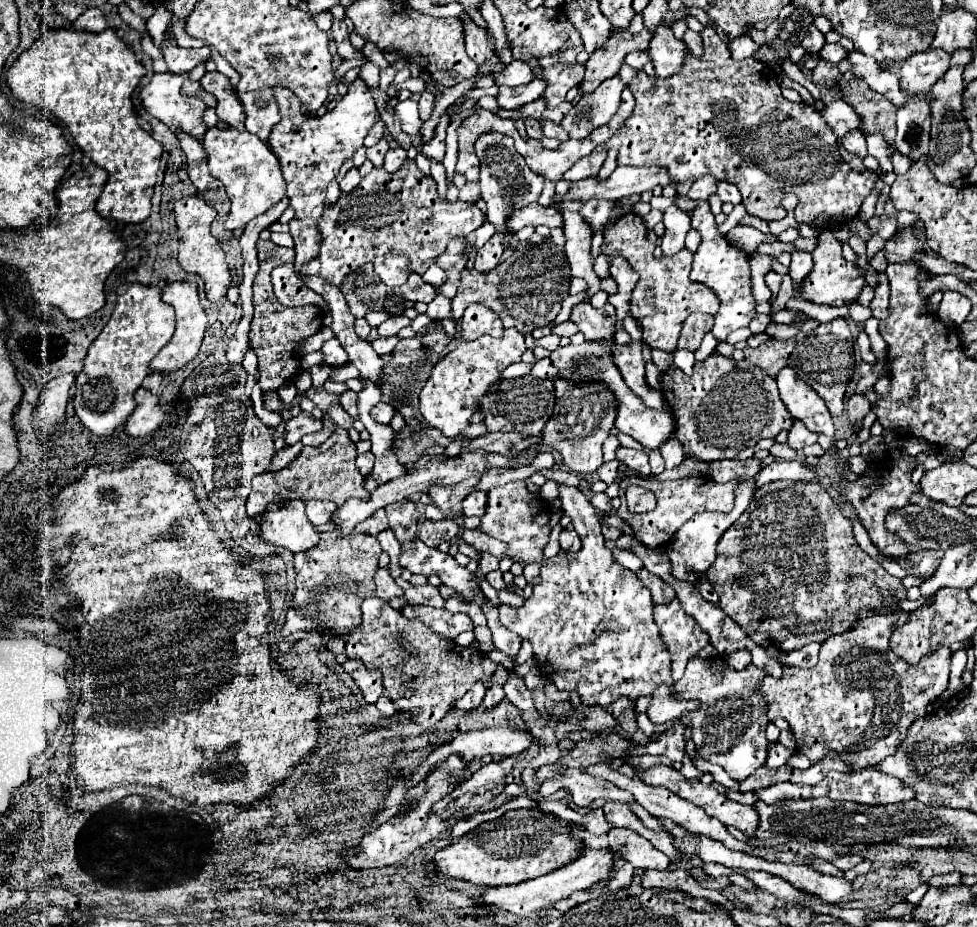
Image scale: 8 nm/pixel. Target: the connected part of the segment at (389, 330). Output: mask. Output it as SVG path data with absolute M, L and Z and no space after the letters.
M388 319L378 327L378 333L380 335L396 335L406 325L410 325L410 319Z

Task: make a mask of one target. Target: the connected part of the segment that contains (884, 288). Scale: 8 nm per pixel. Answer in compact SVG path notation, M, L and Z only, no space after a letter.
M877 272L876 277L880 283L874 287L874 299L870 301L870 311L876 319L884 319L886 307L889 305L890 287L886 274Z

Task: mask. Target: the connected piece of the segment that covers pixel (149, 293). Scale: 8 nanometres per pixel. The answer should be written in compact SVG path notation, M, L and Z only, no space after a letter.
M132 283L118 293L112 317L92 341L84 359L84 369L76 377L72 405L86 429L102 437L114 435L114 431L126 423L136 407L134 393L142 385L142 379L150 373L152 357L164 347L164 343L170 341L172 333L174 309L160 299L158 287Z

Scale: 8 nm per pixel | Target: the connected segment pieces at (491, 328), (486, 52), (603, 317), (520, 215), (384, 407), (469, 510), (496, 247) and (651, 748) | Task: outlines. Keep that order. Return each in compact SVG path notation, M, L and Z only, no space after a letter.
M474 303L464 311L464 317L460 321L460 335L458 337L462 341L478 339L484 333L488 333L492 337L502 337L502 329L504 329L502 321L494 311L490 311L484 305Z
M460 15L460 19L464 21L464 33L466 33L466 51L468 55L478 63L478 65L486 65L490 69L492 75L502 73L506 69L506 65L492 53L492 47L488 43L488 35L486 29L468 23L464 15Z
M580 301L572 307L570 319L578 325L586 339L612 339L612 325L616 321L616 313L610 303L596 309L588 301Z
M532 203L506 217L506 227L512 231L518 231L526 225L548 225L550 229L562 227L562 215L558 213L556 207L542 207L540 203Z
M376 403L374 407L372 407L372 411L370 411L370 415L372 415L372 419L374 421L378 421L378 423L390 423L390 419L392 419L392 415L394 415L394 407L390 405L390 403Z
M472 491L464 499L464 503L462 503L462 513L466 517L470 517L470 515L482 517L486 513L486 503L488 503L488 493L484 493L484 491Z
M494 233L494 237L476 253L476 261L474 267L478 271L490 271L500 263L500 257L504 253L504 233L500 237L500 233Z
M680 721L672 723L672 727L668 727L666 731L660 733L658 739L650 741L648 745L640 745L636 751L632 751L632 755L666 755L670 761L682 761L684 759L684 725Z

